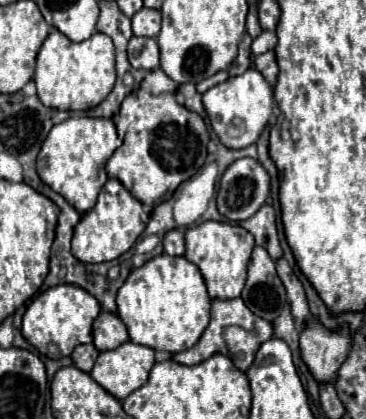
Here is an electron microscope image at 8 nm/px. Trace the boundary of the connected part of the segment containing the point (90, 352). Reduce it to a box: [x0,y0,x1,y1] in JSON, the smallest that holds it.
[72,344,98,372]

